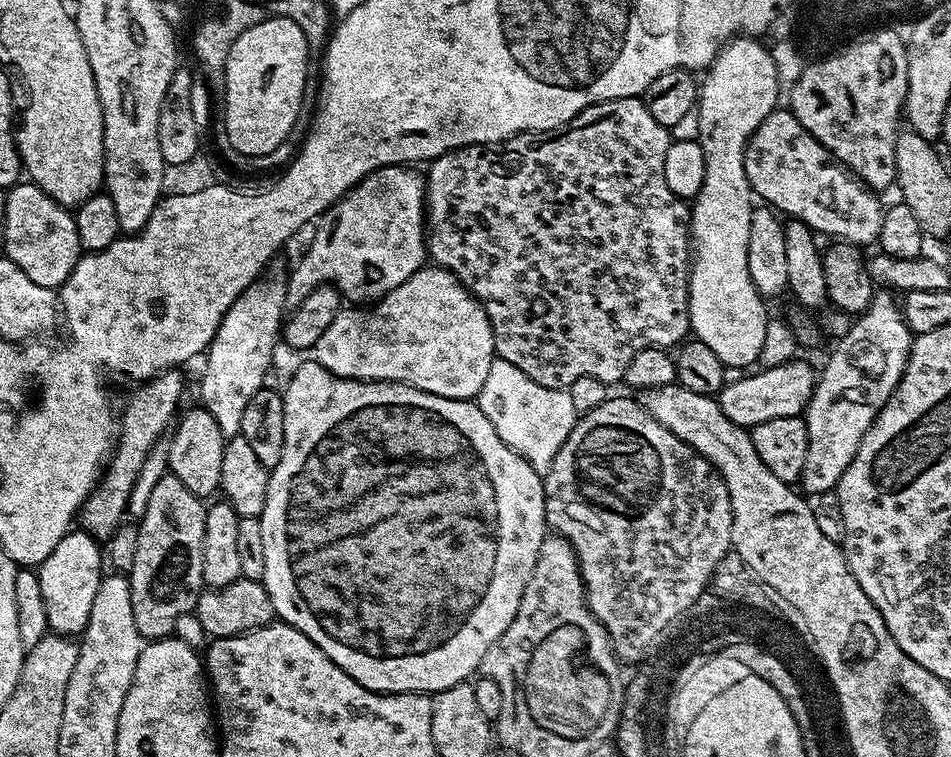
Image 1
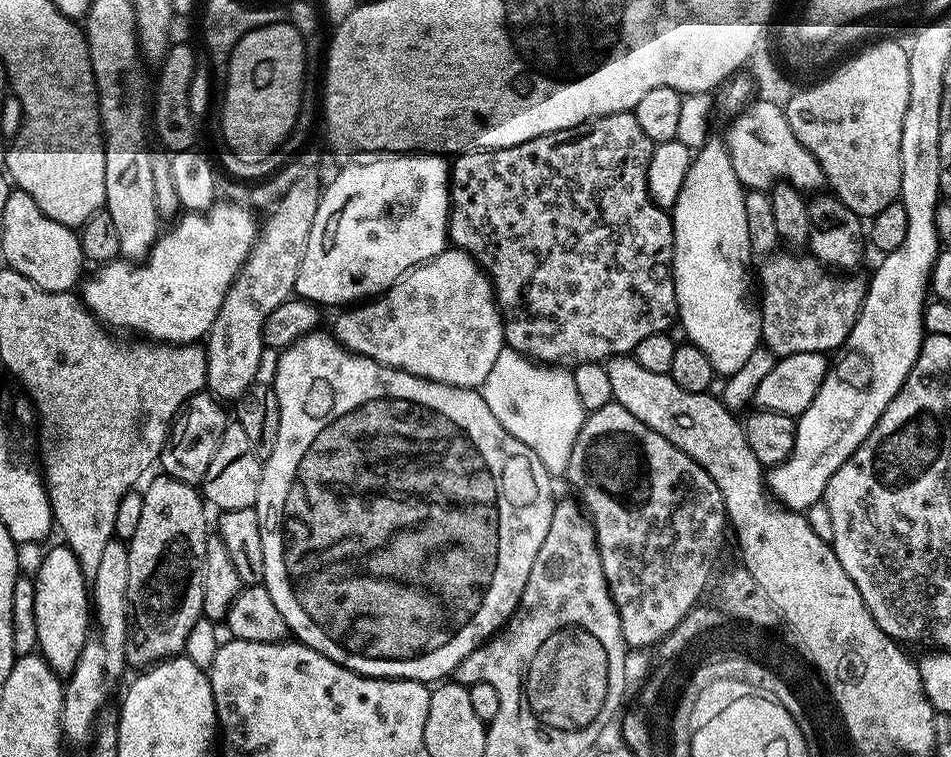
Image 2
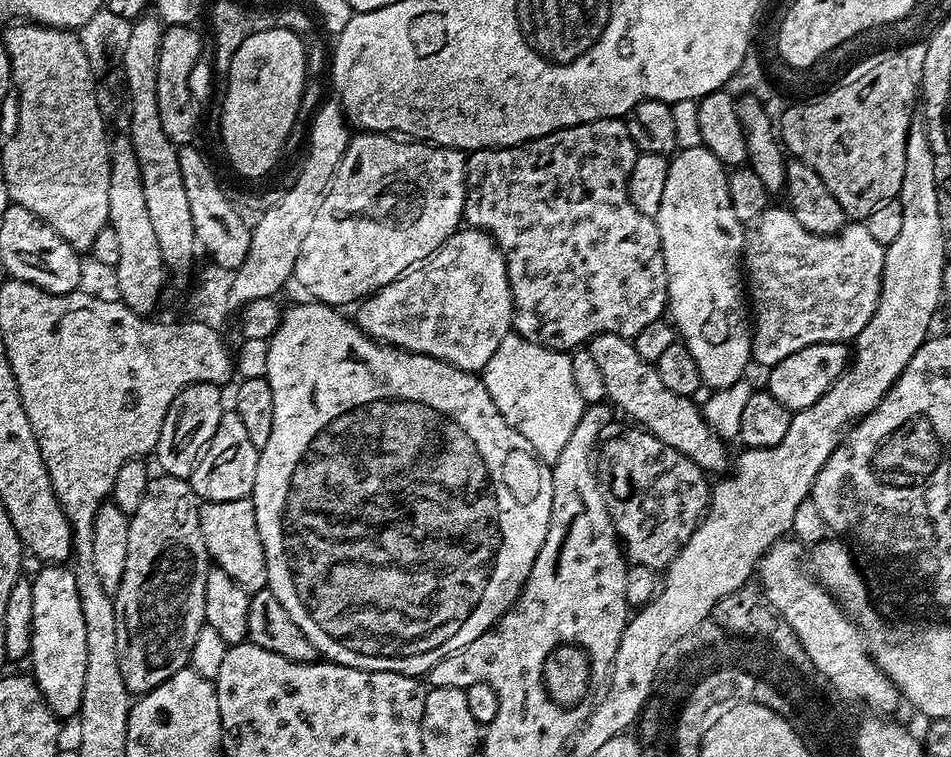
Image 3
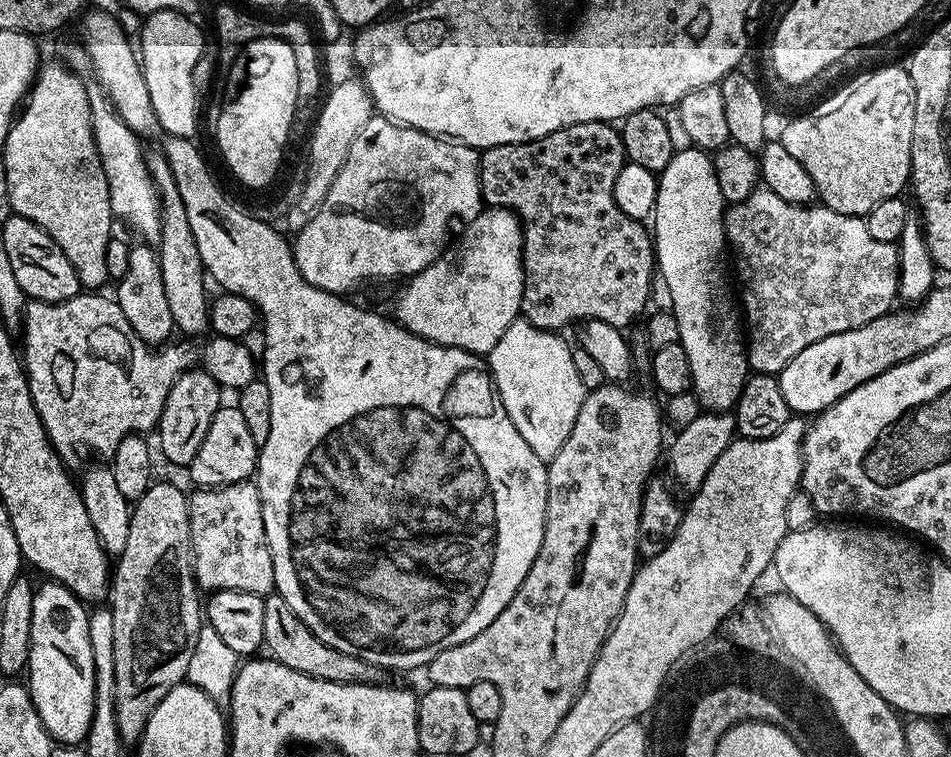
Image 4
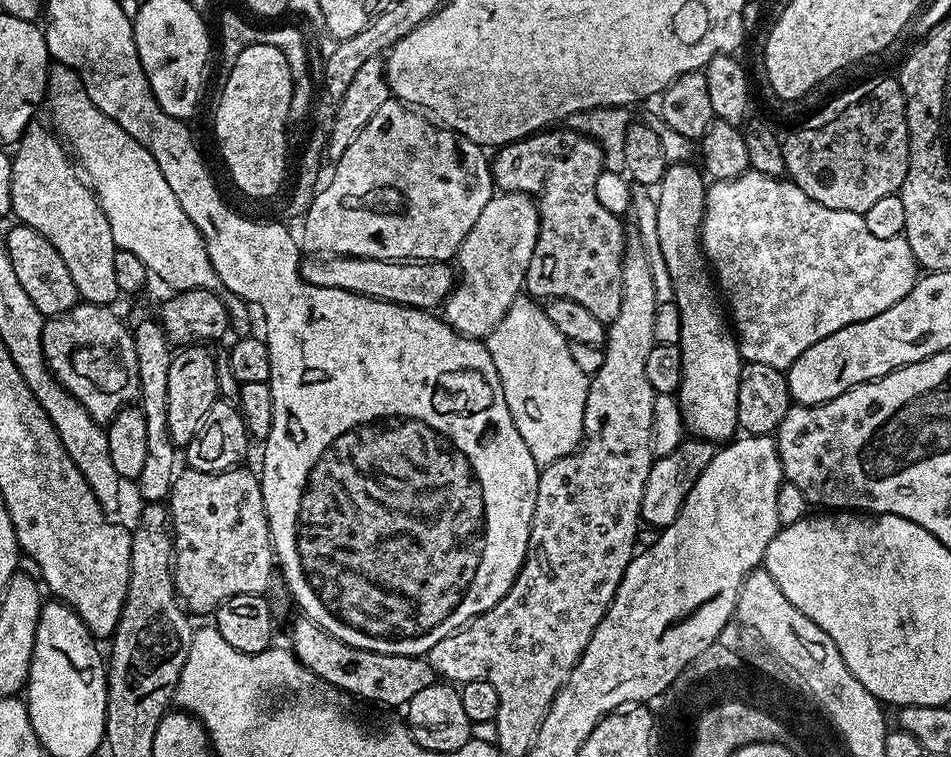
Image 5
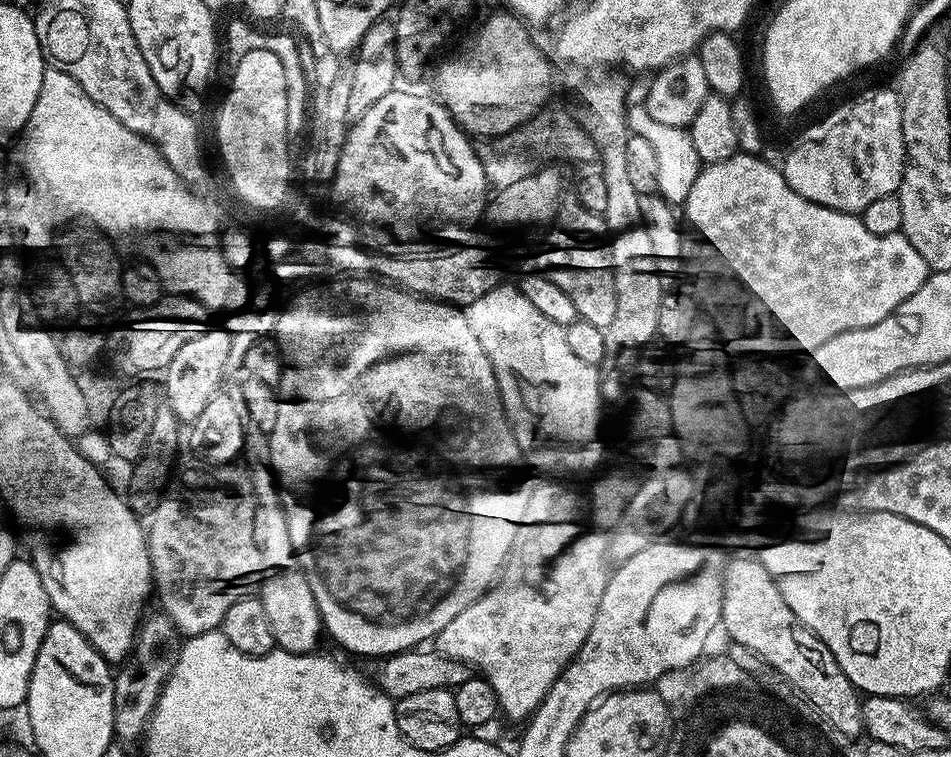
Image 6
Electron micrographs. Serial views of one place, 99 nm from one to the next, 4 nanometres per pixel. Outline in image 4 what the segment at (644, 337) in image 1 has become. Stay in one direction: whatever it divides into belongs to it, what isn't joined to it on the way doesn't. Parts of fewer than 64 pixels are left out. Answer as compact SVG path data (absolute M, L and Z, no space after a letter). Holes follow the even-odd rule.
M603 120L578 122L537 140L503 144L480 152L481 201L489 208L509 208L524 230L524 289L520 310L523 319L534 327L556 332L564 330L560 328L567 324L598 319L624 330L627 324L645 315L656 254L649 229L647 232L641 221L622 214L618 202L614 202L614 181L625 162L619 131Z

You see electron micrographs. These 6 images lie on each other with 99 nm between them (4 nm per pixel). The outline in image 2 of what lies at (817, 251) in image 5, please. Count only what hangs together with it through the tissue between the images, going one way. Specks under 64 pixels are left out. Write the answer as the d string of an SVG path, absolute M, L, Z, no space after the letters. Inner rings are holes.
M780 250L767 257L760 268L760 292L758 288L758 307L760 309L760 335L763 347L776 357L807 352L832 354L846 342L850 330L860 313L866 291L865 281L856 274L837 274L829 270L811 254L797 254L792 250Z

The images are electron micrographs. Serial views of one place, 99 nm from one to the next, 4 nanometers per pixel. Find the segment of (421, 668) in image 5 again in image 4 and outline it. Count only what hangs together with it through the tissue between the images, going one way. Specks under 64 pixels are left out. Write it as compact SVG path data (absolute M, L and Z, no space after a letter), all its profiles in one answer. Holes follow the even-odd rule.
M269 594L264 597L264 620L262 634L264 648L271 659L282 666L290 666L290 670L298 670L302 674L310 674L310 678L322 678L326 682L346 682L347 684L378 684L385 679L385 669L374 666L362 658L354 658L354 654L342 654L342 650L334 650L334 646L326 646L281 596Z

